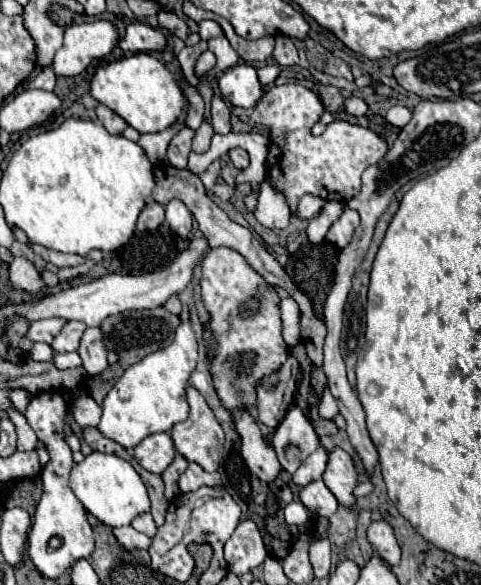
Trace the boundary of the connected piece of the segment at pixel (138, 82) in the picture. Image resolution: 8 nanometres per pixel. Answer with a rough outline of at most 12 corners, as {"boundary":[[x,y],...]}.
{"boundary":[[141,52],[101,60],[91,96],[129,126],[169,128],[185,106],[175,76]]}

